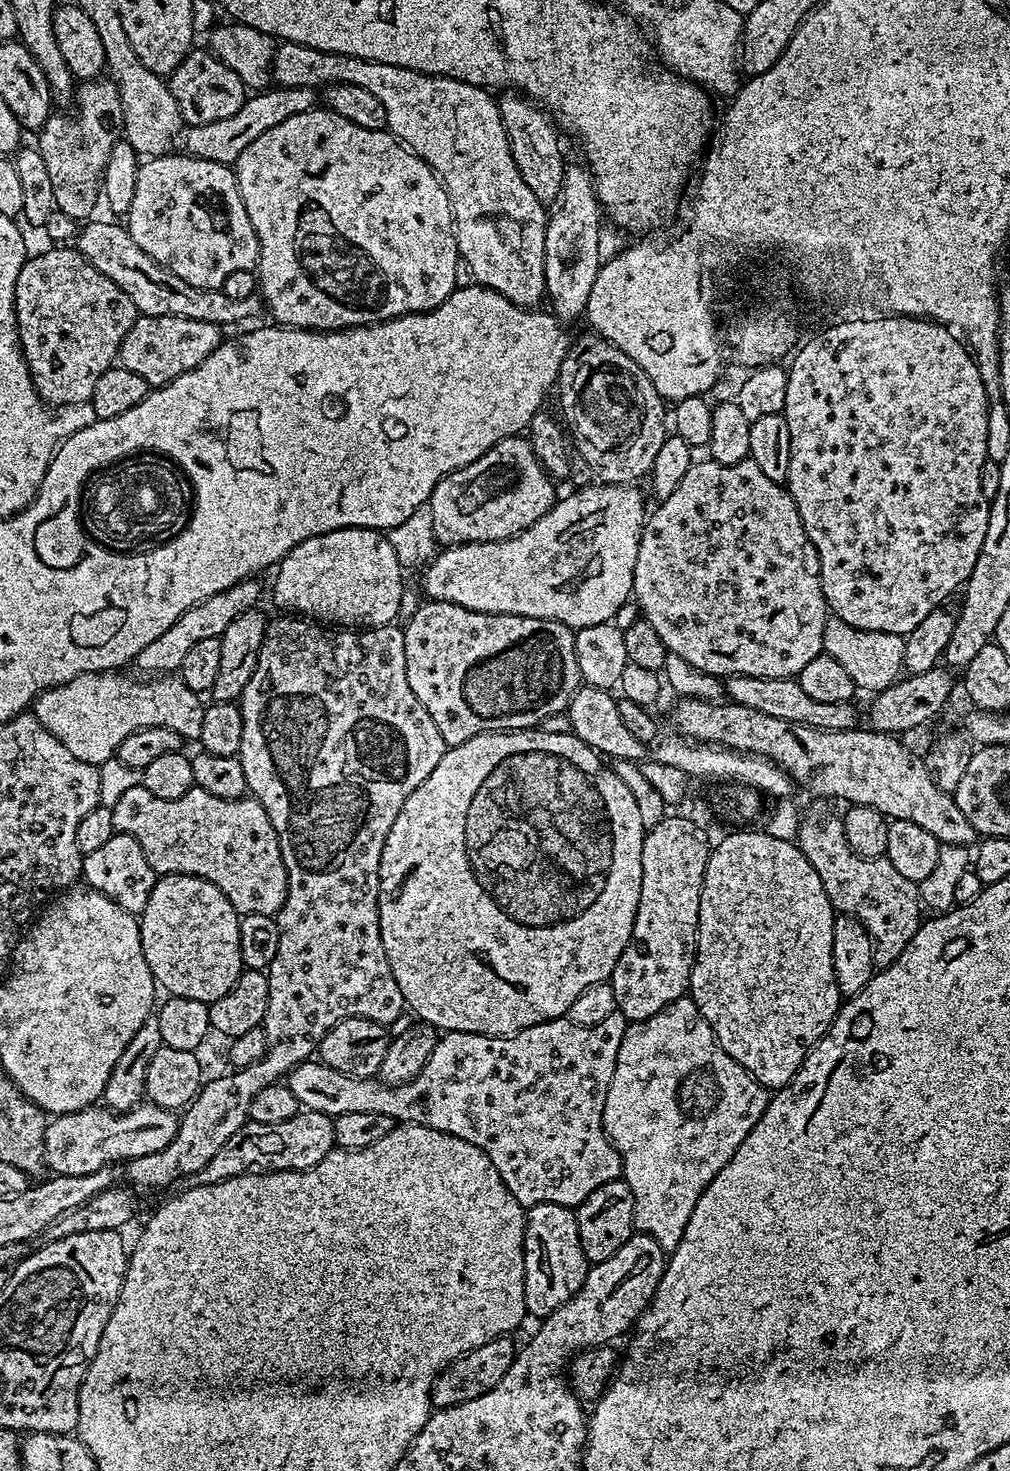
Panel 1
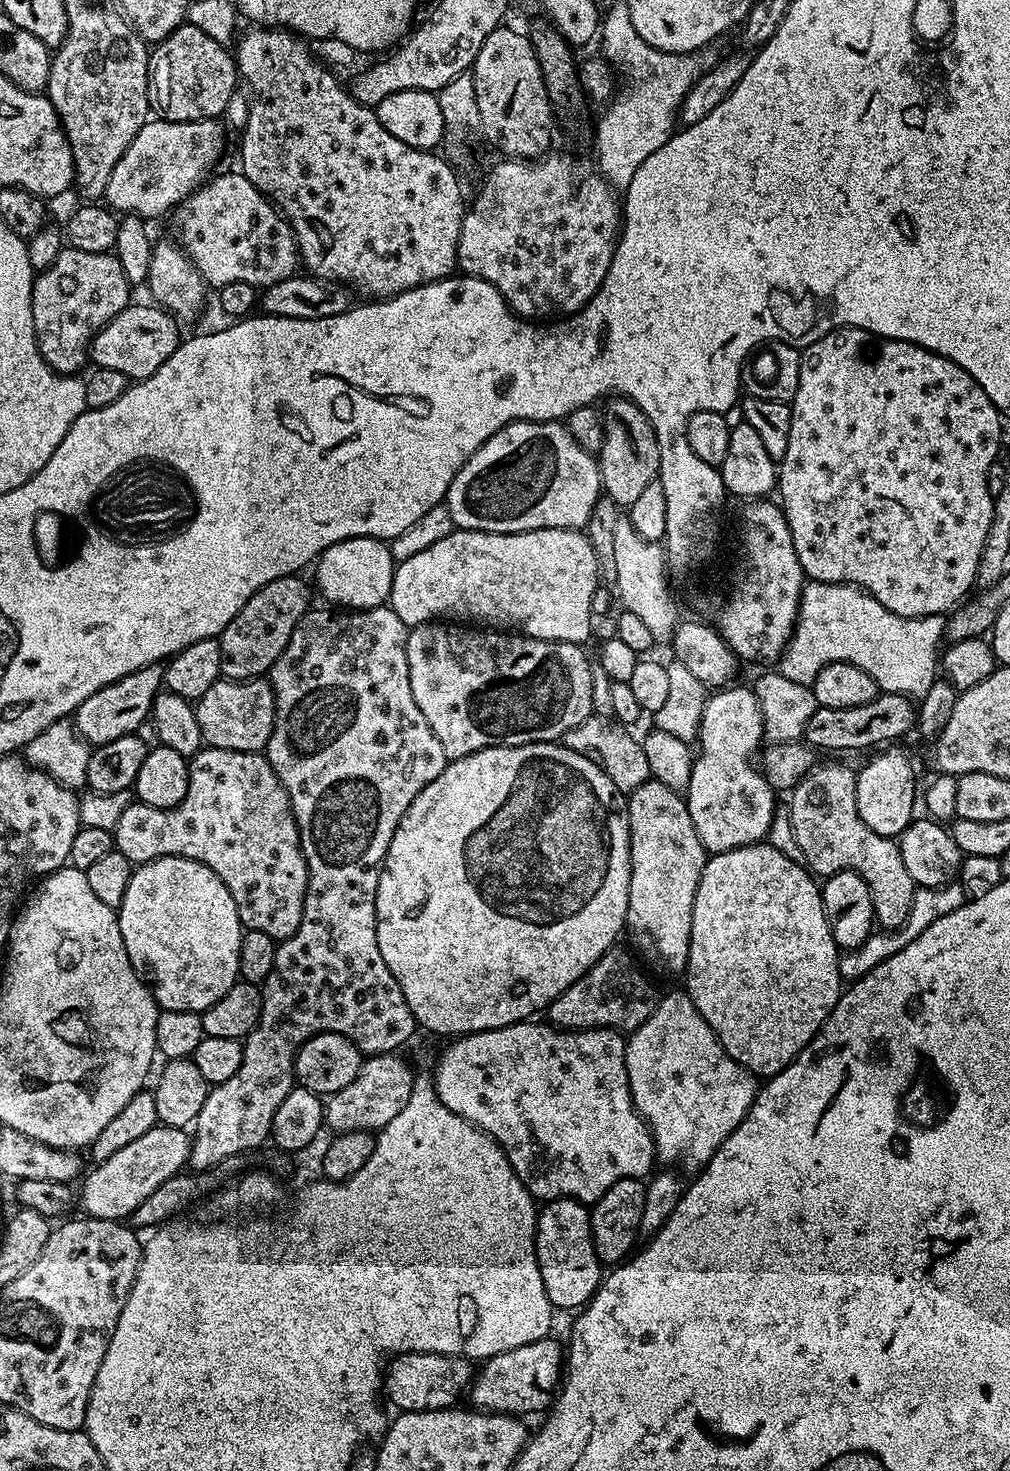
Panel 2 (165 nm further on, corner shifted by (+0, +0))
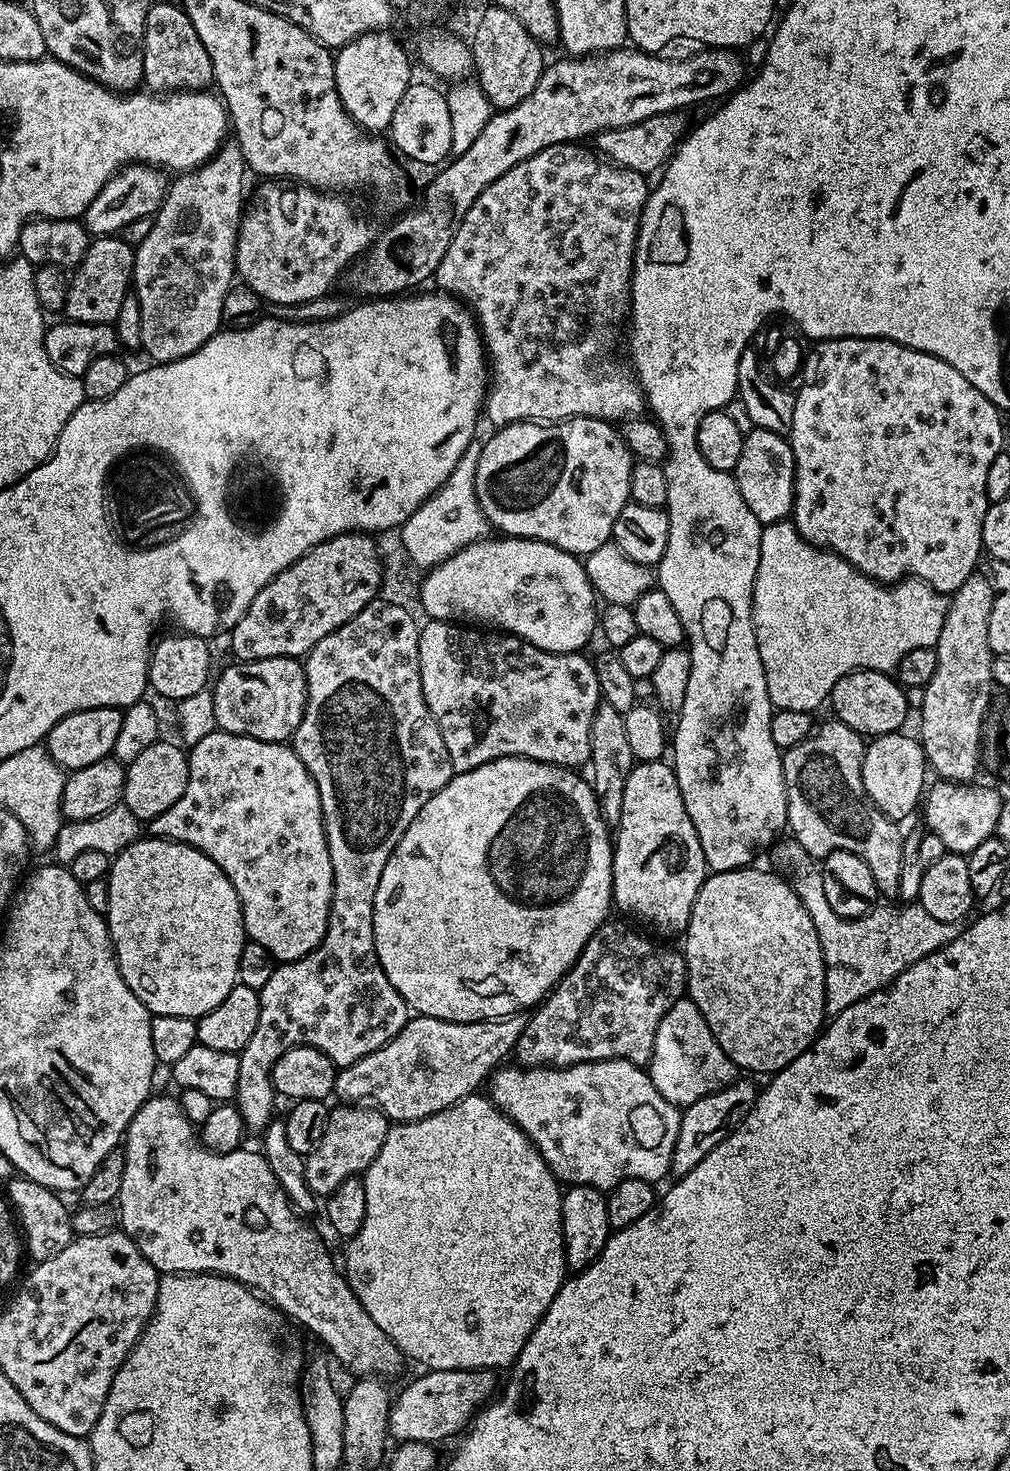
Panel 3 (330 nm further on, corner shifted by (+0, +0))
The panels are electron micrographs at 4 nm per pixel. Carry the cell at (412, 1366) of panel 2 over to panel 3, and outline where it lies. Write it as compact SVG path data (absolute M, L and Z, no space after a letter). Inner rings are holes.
M159 1094L149 1096L147 1102L138 1110L138 1114L134 1114L128 1131L124 1133L122 1151L124 1153L124 1173L122 1174L122 1190L118 1197L118 1224L122 1231L132 1239L134 1246L138 1246L140 1253L155 1266L157 1272L161 1274L207 1274L237 1280L240 1284L246 1285L253 1292L263 1296L272 1307L283 1312L289 1321L297 1320L302 1327L309 1328L329 1348L327 1351L331 1359L335 1363L337 1360L342 1367L349 1368L354 1374L353 1377L389 1378L388 1376L394 1375L403 1364L406 1364L406 1357L399 1346L378 1327L378 1322L374 1322L370 1314L366 1314L362 1302L358 1302L354 1290L348 1284L347 1276L338 1267L337 1261L336 1264L332 1261L332 1256L328 1253L323 1238L304 1221L307 1219L292 1207L278 1178L274 1178L274 1170L270 1170L266 1158L259 1151L237 1150L226 1154L211 1152L209 1148L201 1146L197 1129L184 1116L179 1099L175 1095L159 1096Z

